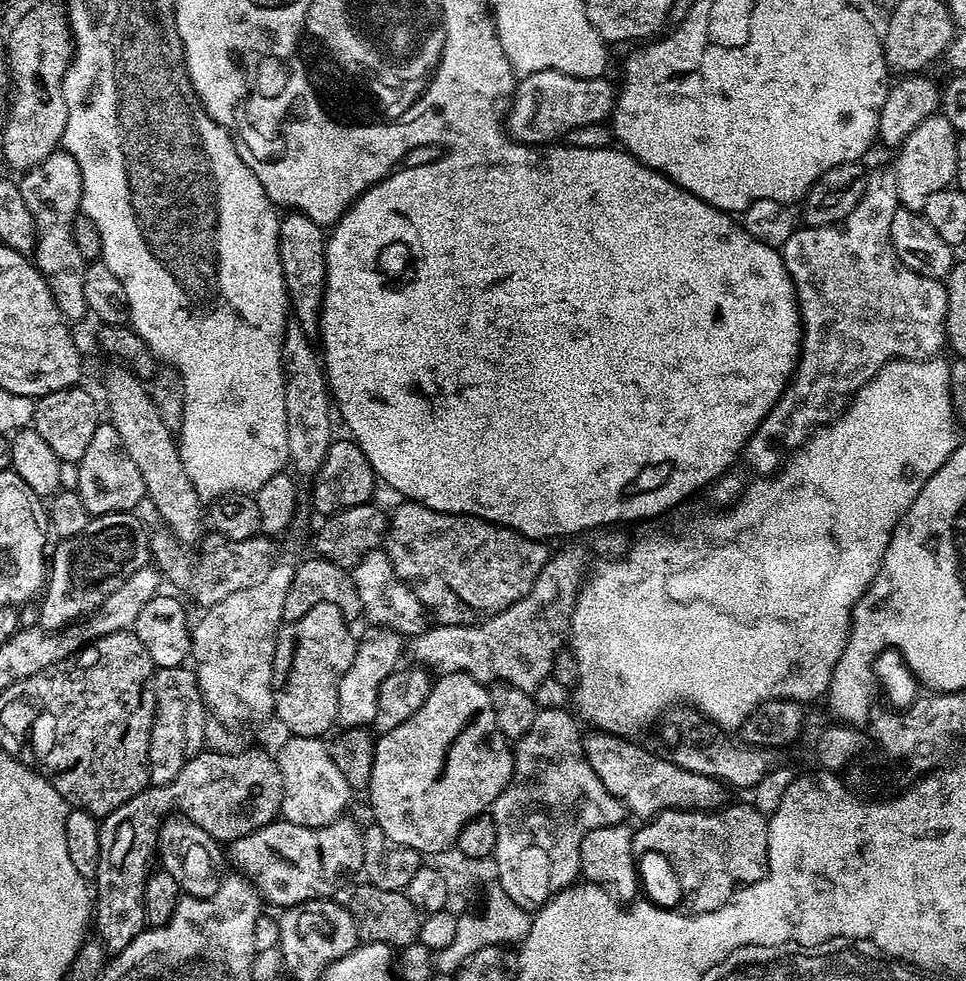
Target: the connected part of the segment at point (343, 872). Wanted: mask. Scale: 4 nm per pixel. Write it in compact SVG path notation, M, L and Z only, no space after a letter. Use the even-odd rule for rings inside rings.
M277 818L272 821L272 823L262 826L258 830L254 830L250 834L246 834L242 838L231 841L226 848L226 856L230 861L231 867L233 869L239 870L241 873L247 874L254 881L255 887L258 889L261 897L265 901L268 900L272 904L277 904L277 909L283 910L285 908L293 908L295 904L304 904L308 900L323 900L325 898L335 897L336 891L340 888L340 883L343 882L347 876L352 876L359 873L362 869L362 838L364 837L361 825L356 825L354 821L347 820L347 818L341 818L338 820L331 820L329 824L323 824L321 828L311 828L310 826L302 826L301 824L295 824L289 820L283 818Z

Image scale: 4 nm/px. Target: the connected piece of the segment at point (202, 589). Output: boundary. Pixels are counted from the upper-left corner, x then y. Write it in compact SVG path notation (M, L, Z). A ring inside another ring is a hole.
M208 534L199 545L200 561L195 561L190 592L196 595L200 606L211 606L222 602L222 598L230 598L234 590L244 590L246 586L254 586L254 582L262 582L272 569L276 548L271 539L228 540L225 536Z

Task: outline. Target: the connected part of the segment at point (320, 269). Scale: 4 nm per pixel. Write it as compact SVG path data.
M292 210L280 216L278 258L282 262L282 278L288 291L288 307L302 331L310 338L317 335L320 323L320 307L324 301L326 282L327 245L325 229L306 214Z

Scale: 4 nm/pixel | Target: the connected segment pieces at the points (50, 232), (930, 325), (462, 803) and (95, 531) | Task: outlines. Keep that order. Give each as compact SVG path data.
M57 150L49 154L38 166L28 169L19 177L22 199L30 209L36 227L36 247L34 263L50 286L50 294L58 310L69 322L80 320L89 315L85 297L85 279L88 264L78 251L74 242L72 227L74 218L81 215L82 209L82 174L78 162L69 152Z
M888 170L888 172L876 173L873 171L868 177L868 185L858 202L858 206L854 206L854 210L850 210L850 214L846 214L844 220L821 228L797 227L796 232L790 234L790 238L784 243L782 249L784 265L790 274L792 284L796 288L796 304L800 307L800 326L802 329L800 333L800 360L796 363L795 374L788 382L788 389L778 398L778 402L772 407L770 414L766 414L766 418L758 426L756 433L748 439L748 447L742 453L743 463L748 463L752 468L760 468L759 475L761 477L771 476L781 467L786 451L784 452L783 446L780 445L780 440L788 447L788 450L795 450L800 445L805 444L816 429L823 428L825 424L831 424L847 408L849 400L855 396L856 391L862 386L866 386L866 382L874 379L889 362L892 360L930 360L941 355L940 347L943 349L946 344L948 289L941 281L931 280L914 270L910 270L910 266L906 266L898 258L890 238L890 222L894 222L894 214L901 206L895 171Z
M449 672L441 675L433 683L426 702L422 702L421 708L415 714L410 714L410 718L406 718L406 722L402 722L402 726L394 726L394 730L383 733L377 739L376 753L374 754L374 774L366 789L367 795L372 795L371 819L382 830L386 830L386 834L390 838L394 838L394 842L402 842L402 846L410 846L421 854L444 852L447 848L451 849L455 845L462 826L466 822L470 822L470 818L487 813L491 809L492 803L500 797L511 777L512 748L510 741L502 734L502 730L498 730L498 722L494 718L494 706L490 702L488 688L474 679L473 676L466 675L465 672Z
M111 512L91 517L82 534L59 541L55 545L57 548L53 547L50 552L46 591L43 593L44 601L40 604L39 627L46 632L58 632L95 612L105 596L113 592L125 576L134 574L134 570L149 563L149 535L149 529L140 525L136 514Z

